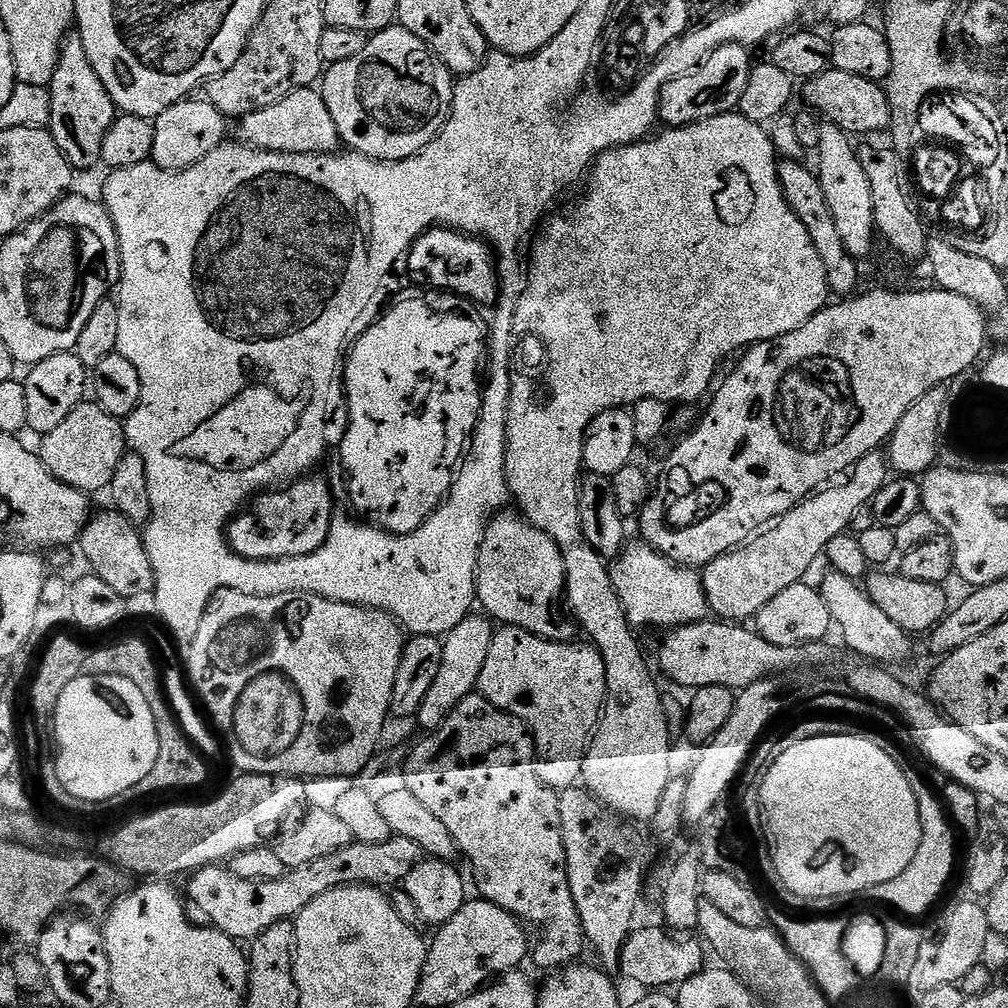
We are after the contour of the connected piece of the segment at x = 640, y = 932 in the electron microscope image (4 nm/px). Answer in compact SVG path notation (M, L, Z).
M637 927L622 946L619 975L625 976L632 984L641 984L644 990L668 990L671 984L685 984L705 967L705 949L699 939L677 938L671 931L660 928Z

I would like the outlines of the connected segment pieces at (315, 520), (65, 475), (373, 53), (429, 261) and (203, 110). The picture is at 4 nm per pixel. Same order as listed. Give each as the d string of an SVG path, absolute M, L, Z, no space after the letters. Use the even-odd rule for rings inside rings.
M317 474L293 480L279 490L257 495L229 523L228 547L247 560L289 560L310 554L326 542L332 529L332 492Z
M82 402L68 415L66 422L62 422L62 426L47 432L41 440L44 441L38 447L38 455L46 470L50 470L50 474L54 474L54 478L58 478L66 486L77 488L85 494L100 492L103 488L105 491L112 483L114 470L118 470L118 462L122 462L126 454L124 424L117 417L106 414L106 410L102 410L95 402Z
M389 26L382 31L369 35L366 46L354 54L354 58L346 58L346 62L338 62L331 65L322 76L322 95L326 102L326 110L330 110L330 118L334 118L334 126L338 126L338 134L345 145L349 144L353 153L361 156L369 156L371 160L405 160L414 154L421 152L424 147L436 136L440 135L440 128L448 118L449 111L452 107L452 89L454 87L453 73L449 72L446 65L433 56L431 50L425 46L420 39L410 30L399 26Z
M434 227L412 244L406 254L407 264L411 280L420 286L458 292L466 298L489 306L498 301L499 281L495 259L489 245L477 237L455 229Z
M185 98L172 104L154 123L154 150L151 163L167 172L180 172L198 163L206 154L225 143L229 121L207 99Z

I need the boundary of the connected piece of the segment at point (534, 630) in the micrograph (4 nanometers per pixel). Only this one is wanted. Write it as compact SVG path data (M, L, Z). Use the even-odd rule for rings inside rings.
M508 511L493 516L480 543L476 559L476 600L479 607L481 604L485 608L483 611L501 625L521 628L544 640L571 644L577 639L578 625L566 615L563 551L560 545L523 516Z

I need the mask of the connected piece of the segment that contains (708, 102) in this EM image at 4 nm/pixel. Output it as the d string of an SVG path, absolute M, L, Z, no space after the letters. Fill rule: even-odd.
M740 44L718 46L718 50L707 56L693 72L666 82L660 91L659 123L668 128L685 128L688 124L697 124L739 109L754 65L754 60L748 56L751 56L749 49Z

